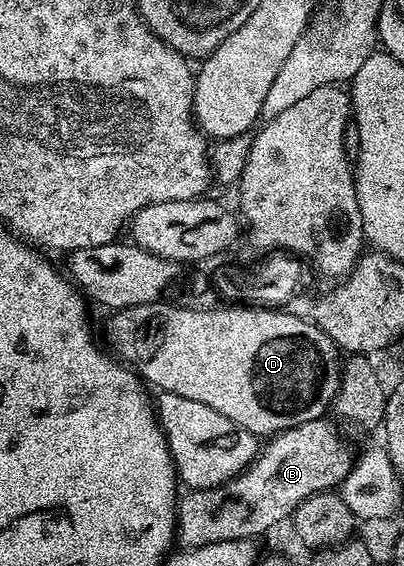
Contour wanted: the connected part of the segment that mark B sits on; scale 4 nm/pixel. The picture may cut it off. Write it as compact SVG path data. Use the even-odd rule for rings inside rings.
M323 418L278 432L259 447L254 461L240 475L215 488L187 491L176 504L177 543L189 550L228 540L254 540L264 535L269 528L276 527L281 520L289 521L300 502L304 502L312 494L337 489L342 480L348 478L356 459L356 452L346 445L346 440L338 433L337 427L339 425L333 419Z

